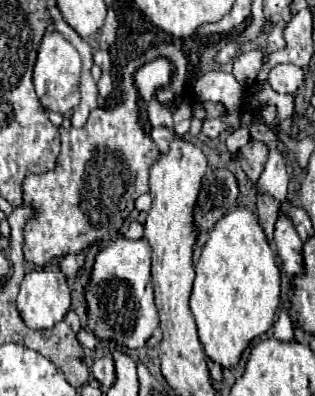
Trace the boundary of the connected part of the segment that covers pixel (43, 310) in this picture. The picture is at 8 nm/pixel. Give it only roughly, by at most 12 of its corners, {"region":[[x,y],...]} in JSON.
{"region":[[26,274],[16,298],[32,330],[58,324],[70,310],[66,276]]}

